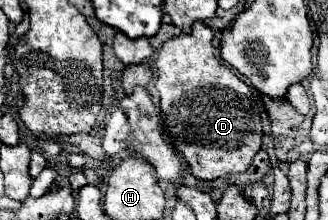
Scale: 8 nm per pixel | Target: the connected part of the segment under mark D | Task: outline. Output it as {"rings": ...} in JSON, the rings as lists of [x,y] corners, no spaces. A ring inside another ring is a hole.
{"rings":[[[195,22],[189,34],[181,34],[163,44],[157,54],[157,90],[161,94],[161,116],[163,128],[173,148],[185,158],[189,172],[197,180],[215,180],[219,176],[245,172],[253,156],[261,150],[261,94],[239,80],[225,64],[213,54],[213,30],[203,22]]]}

